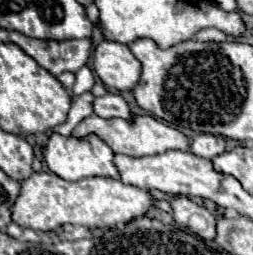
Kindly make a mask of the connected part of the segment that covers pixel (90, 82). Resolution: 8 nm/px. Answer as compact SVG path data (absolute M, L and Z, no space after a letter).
M82 66L82 68L76 72L76 82L74 82L72 92L78 96L78 94L88 92L92 86L94 86L94 76L92 76L90 66Z

